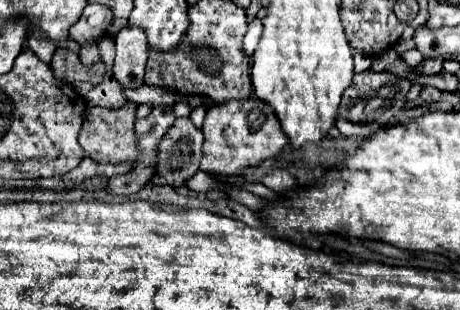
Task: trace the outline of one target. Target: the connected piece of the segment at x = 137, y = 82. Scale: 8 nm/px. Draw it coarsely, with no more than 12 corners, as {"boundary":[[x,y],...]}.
{"boundary":[[123,28],[113,78],[139,88],[147,64],[147,36]]}

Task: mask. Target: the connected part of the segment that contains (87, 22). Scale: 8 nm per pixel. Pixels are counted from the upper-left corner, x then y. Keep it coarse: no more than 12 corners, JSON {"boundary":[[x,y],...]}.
{"boundary":[[89,2],[71,26],[79,46],[101,40],[113,24],[113,10]]}

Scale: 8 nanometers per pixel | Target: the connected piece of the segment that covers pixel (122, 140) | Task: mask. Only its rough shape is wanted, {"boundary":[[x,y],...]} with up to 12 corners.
{"boundary":[[87,108],[79,144],[95,162],[139,162],[135,124]]}

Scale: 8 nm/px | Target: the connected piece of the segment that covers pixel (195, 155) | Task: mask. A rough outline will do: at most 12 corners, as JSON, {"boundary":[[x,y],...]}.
{"boundary":[[177,118],[157,146],[155,176],[185,186],[199,170],[203,134]]}

